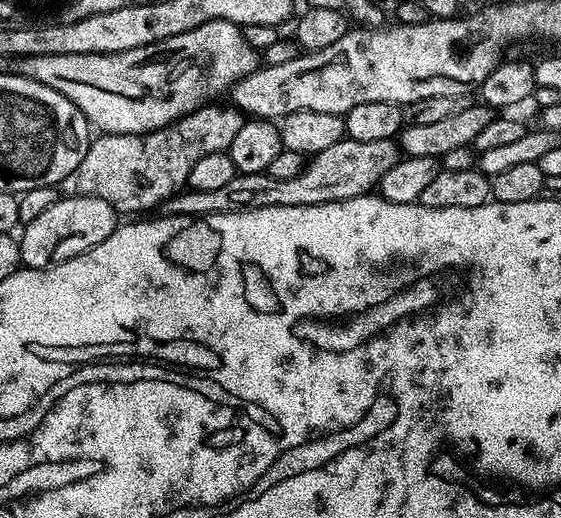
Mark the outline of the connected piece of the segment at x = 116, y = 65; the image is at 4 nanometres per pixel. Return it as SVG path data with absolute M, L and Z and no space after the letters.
M221 18L210 20L206 24L198 24L198 28L190 28L190 32L182 32L178 36L170 36L161 42L155 42L142 48L127 50L121 54L67 54L66 56L38 56L37 58L20 58L19 73L25 78L33 78L38 84L46 84L46 88L54 88L62 96L69 100L84 113L85 118L93 127L97 126L97 131L105 134L147 134L150 130L157 130L163 126L169 126L178 118L183 118L185 114L192 113L193 110L205 105L209 101L211 94L218 90L230 88L236 83L241 82L248 74L252 74L258 68L258 52L248 43L243 29L237 26L235 22L227 22Z

